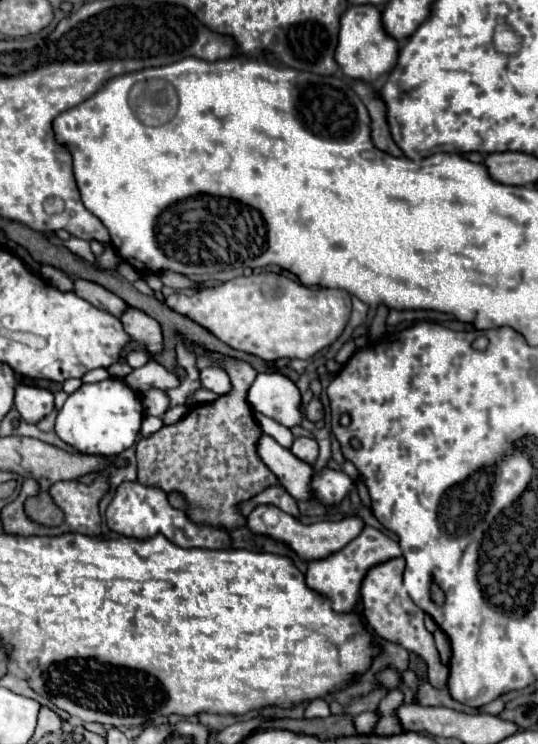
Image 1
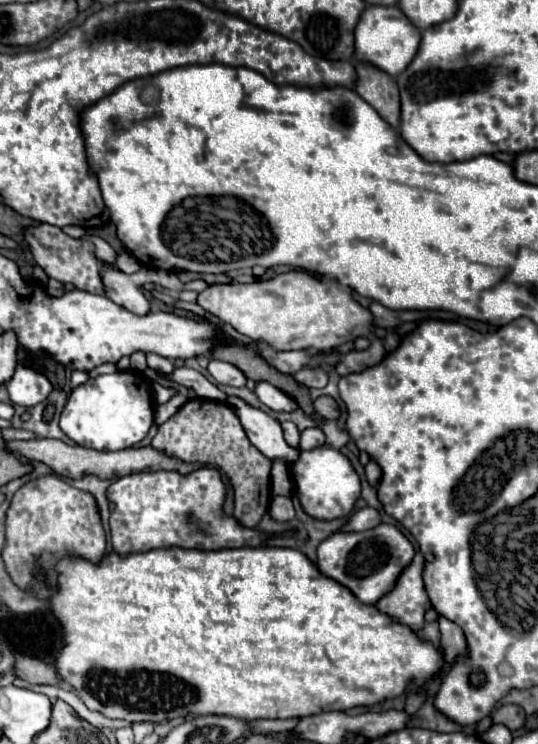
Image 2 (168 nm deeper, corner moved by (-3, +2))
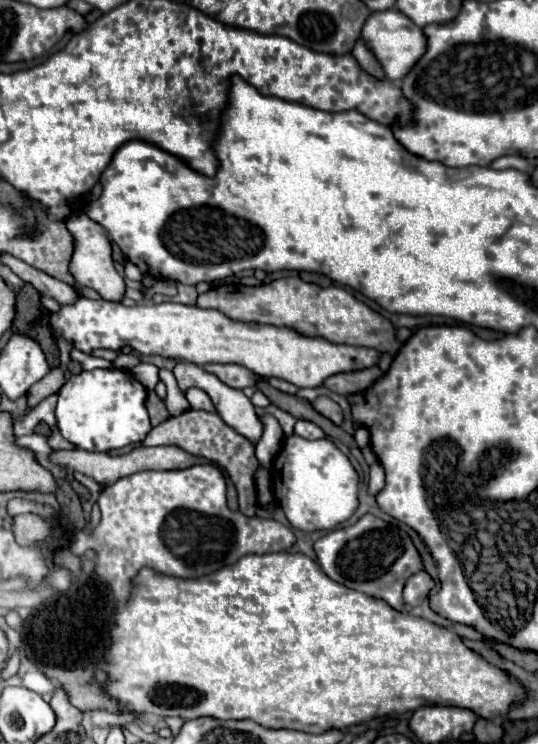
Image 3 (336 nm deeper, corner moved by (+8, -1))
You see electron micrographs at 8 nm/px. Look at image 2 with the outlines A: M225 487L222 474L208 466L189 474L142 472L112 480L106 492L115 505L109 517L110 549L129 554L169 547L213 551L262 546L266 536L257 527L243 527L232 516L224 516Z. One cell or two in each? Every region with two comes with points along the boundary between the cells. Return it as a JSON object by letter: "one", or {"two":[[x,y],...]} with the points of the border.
{"A":"one"}

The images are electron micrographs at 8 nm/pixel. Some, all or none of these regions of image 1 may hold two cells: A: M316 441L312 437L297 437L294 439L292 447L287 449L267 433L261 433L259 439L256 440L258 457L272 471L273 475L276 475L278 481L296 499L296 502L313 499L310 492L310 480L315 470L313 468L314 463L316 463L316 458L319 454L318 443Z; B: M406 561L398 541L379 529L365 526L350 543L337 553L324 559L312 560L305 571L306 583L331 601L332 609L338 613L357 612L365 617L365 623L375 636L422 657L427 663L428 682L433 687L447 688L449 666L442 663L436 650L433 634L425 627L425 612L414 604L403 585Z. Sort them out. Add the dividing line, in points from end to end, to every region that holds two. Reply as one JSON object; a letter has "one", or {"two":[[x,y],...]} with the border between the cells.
{"A":{"two":[[289,450],[301,460],[312,466]]},"B":{"two":[[402,556],[395,556],[380,564],[376,564],[363,577],[360,587],[360,604]]}}

